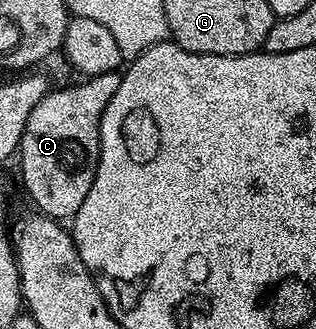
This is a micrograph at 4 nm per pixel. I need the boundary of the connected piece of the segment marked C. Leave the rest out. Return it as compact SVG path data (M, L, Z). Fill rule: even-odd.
M105 73L79 80L79 85L66 85L50 92L32 107L20 146L22 185L34 200L33 208L55 219L73 219L80 211L92 179L96 175L100 155L100 119L108 99L120 87L118 73Z

